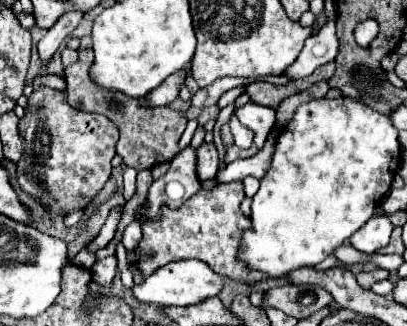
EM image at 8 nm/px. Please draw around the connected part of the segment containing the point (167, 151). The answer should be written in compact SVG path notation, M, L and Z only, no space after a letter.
M80 51L78 61L64 69L64 77L68 83L68 103L80 111L102 113L118 127L120 139L116 145L116 153L124 159L126 167L134 167L136 171L142 171L142 169L152 169L156 165L172 161L172 157L176 157L176 153L180 151L178 141L180 141L180 135L188 123L186 115L174 111L170 107L146 109L146 107L138 105L138 99L126 97L122 93L116 93L116 91L100 89L88 77L92 57L94 57L92 51Z

